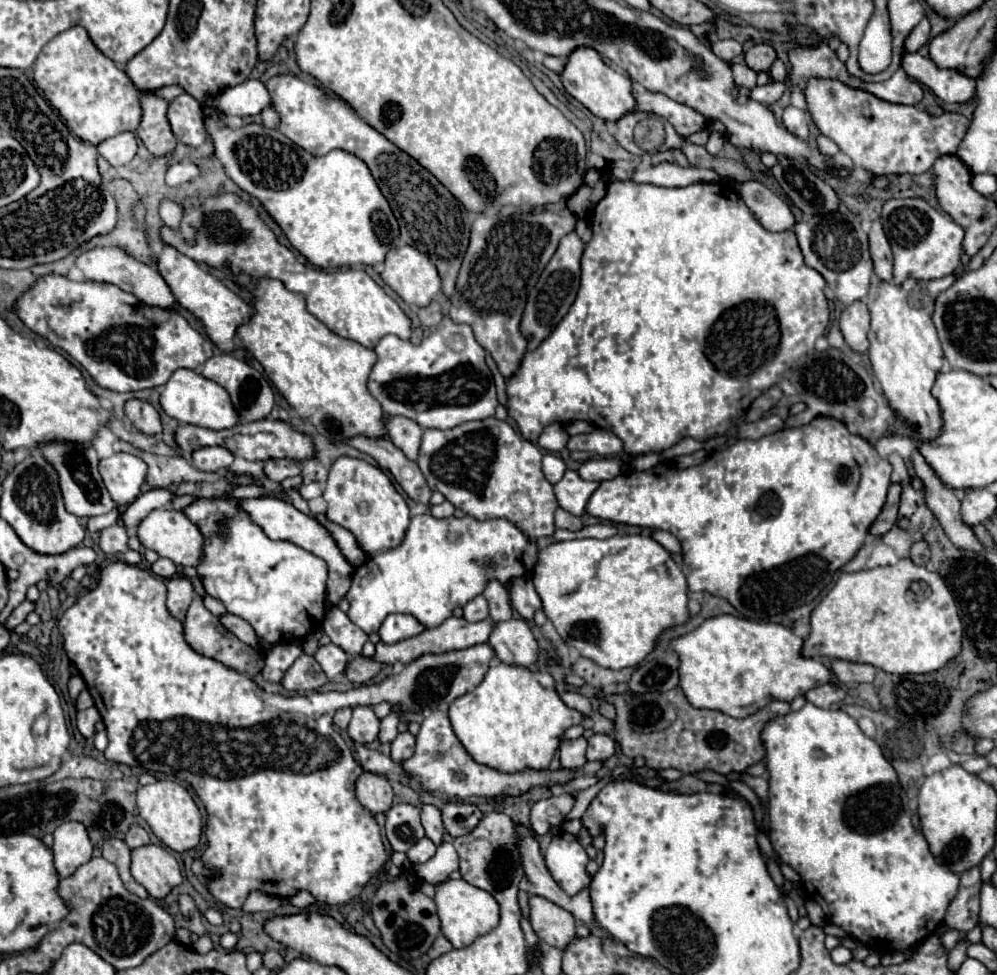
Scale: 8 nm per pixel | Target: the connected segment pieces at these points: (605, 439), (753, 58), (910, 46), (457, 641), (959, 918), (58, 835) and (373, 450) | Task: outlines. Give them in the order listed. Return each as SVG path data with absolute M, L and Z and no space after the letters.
M595 429L591 433L583 433L583 435L575 435L569 439L567 449L579 449L579 451L591 451L597 453L601 457L609 457L609 455L617 455L623 451L623 443L619 441L619 437L615 437L615 433L607 431L607 429Z
M759 43L759 45L753 45L749 51L745 51L743 55L747 67L751 67L753 71L769 71L773 61L777 59L775 55L775 49L771 45L765 45L765 43Z
M923 17L923 21L907 37L907 41L905 41L905 49L907 51L917 51L923 45L923 33L925 33L925 29L929 31L929 19L927 17Z
M449 617L447 621L443 621L439 627L433 627L433 629L425 629L423 633L411 637L411 639L405 639L405 641L399 641L395 645L387 645L387 643L377 643L377 653L375 653L375 659L381 661L381 663L409 663L413 661L415 657L423 655L423 653L445 653L445 651L453 651L453 649L467 649L471 645L477 645L477 643L487 643L487 637L491 635L491 629L495 627L493 621L489 619L483 619L483 621L477 621L477 623L469 623L467 619L457 619L457 617Z
M979 867L967 869L967 873L961 873L961 883L955 899L951 901L945 923L949 929L957 929L961 933L971 931L975 925L979 925L979 891L981 891L981 873Z
M67 821L53 833L53 857L59 877L69 877L75 869L91 859L93 845L81 823Z
M353 437L351 445L367 455L371 455L383 471L389 471L393 479L401 485L409 499L431 505L429 495L433 493L419 471L415 461L409 461L401 449L397 449L389 439L367 439L367 437Z

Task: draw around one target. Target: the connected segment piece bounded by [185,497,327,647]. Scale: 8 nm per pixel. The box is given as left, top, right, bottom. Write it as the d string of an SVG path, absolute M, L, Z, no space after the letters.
M201 497L201 499L197 499L191 507L185 509L185 515L199 527L199 531L201 531L203 537L205 537L205 557L201 559L201 563L199 563L199 567L197 567L197 573L199 573L199 577L201 577L201 581L203 581L205 591L207 591L211 597L223 601L229 613L239 615L241 619L245 619L247 623L251 623L251 627L255 629L257 637L259 637L267 647L273 647L273 645L277 645L277 643L287 643L287 641L303 641L309 633L313 633L313 631L317 631L317 629L321 627L321 623L323 623L323 619L325 619L325 583L327 583L327 563L325 563L323 559L315 557L313 553L307 553L305 549L299 549L299 545L291 545L289 541L271 541L271 539L247 517L247 513L239 511L237 505L231 503L231 501L227 501L227 499L203 499L203 497Z

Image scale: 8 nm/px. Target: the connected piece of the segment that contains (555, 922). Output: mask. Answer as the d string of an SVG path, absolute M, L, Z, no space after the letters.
M531 897L529 907L529 921L543 943L563 951L575 939L575 917L571 913L543 897Z

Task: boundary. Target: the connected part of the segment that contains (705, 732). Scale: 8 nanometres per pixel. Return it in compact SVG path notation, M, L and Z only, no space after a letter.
M675 687L667 693L645 693L645 695L605 695L601 697L615 705L617 709L617 731L615 739L621 745L623 755L635 759L643 757L647 767L651 769L679 769L683 773L695 773L703 769L711 769L715 773L743 773L749 765L755 765L765 759L765 749L761 745L761 729L765 723L777 715L785 715L789 711L787 701L771 701L757 713L745 719L729 717L721 711L695 709L685 699L685 693Z

